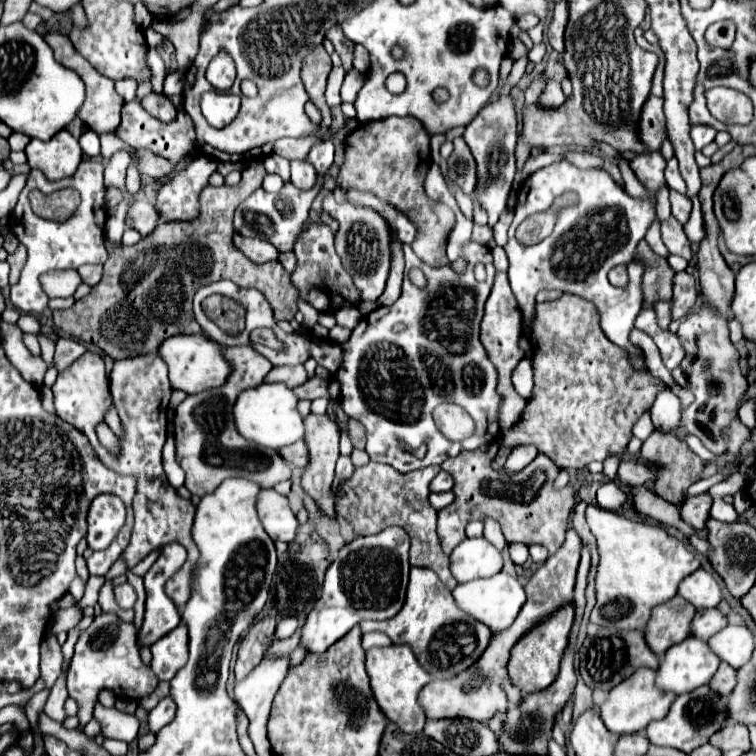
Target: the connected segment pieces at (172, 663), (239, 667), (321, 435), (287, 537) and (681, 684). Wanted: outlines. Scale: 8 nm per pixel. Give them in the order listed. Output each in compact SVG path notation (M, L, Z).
M185 623L177 625L169 635L153 643L151 653L153 653L153 661L151 661L153 673L157 673L157 677L163 681L171 681L173 675L187 663L189 657Z
M263 617L251 625L237 651L237 661L235 661L237 679L243 679L249 671L253 671L253 667L261 663L265 647L273 641L275 625L277 625L275 617Z
M307 415L305 419L305 443L309 449L309 465L303 469L301 475L301 487L303 491L315 499L317 507L331 519L337 519L335 501L331 493L331 481L335 471L335 461L339 457L339 429L333 421L329 421L327 415Z
M263 489L257 495L257 513L263 529L273 541L291 541L297 533L297 517L293 515L287 497L273 489Z
M689 637L665 651L655 675L655 687L683 695L707 685L719 667L717 655L709 651L709 645L697 637Z

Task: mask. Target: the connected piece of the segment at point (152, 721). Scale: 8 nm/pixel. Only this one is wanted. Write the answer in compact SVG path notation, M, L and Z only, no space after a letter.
M169 695L165 699L161 699L159 705L149 713L149 729L151 729L151 733L157 733L161 727L165 727L175 717L175 711L177 711L177 705Z

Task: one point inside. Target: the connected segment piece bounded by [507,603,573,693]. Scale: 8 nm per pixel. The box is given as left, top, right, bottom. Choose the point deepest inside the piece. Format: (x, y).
(534, 664)

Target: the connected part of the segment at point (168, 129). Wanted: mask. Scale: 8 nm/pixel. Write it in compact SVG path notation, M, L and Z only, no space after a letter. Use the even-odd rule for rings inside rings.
M129 101L123 105L121 125L117 127L117 135L133 149L149 149L155 155L165 157L171 163L179 163L195 147L195 127L193 127L191 117L185 111L179 111L179 119L167 125L167 123L153 119L137 101Z

